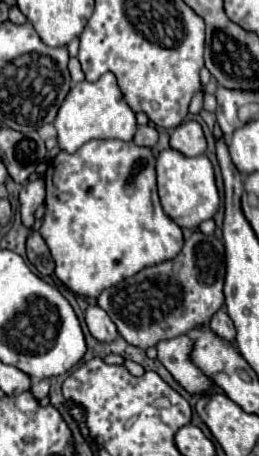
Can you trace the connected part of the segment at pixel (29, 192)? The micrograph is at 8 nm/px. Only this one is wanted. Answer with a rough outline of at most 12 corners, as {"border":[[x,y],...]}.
{"border":[[43,179],[29,181],[21,193],[21,219],[35,223],[35,209],[45,201]]}

